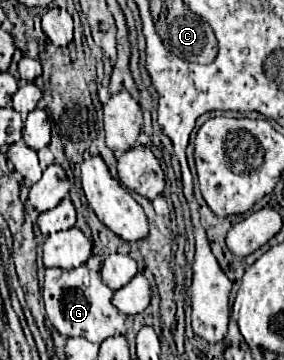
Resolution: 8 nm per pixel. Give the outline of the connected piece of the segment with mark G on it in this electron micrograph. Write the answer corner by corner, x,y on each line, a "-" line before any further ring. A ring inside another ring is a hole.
79,266
73,270
63,268
47,268
43,282
43,302
47,310
47,320
59,330
61,336
83,336
89,342
101,344
111,336
125,334
125,318
111,304
113,290
101,280
99,272
89,270
87,266

